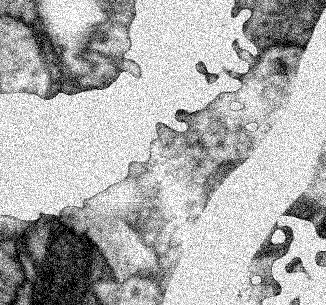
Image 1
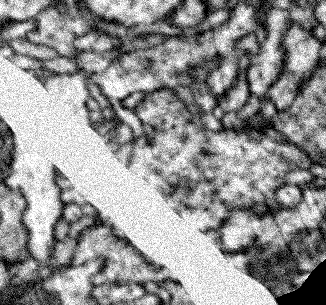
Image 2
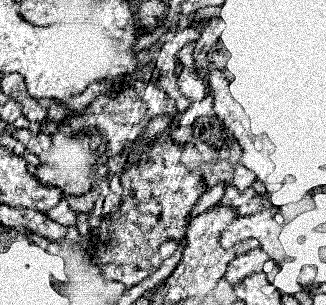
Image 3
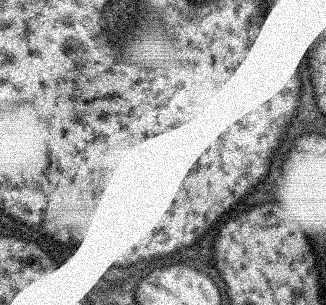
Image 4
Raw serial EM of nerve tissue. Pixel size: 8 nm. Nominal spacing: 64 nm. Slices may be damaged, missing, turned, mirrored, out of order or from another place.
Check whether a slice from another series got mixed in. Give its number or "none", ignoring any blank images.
4

